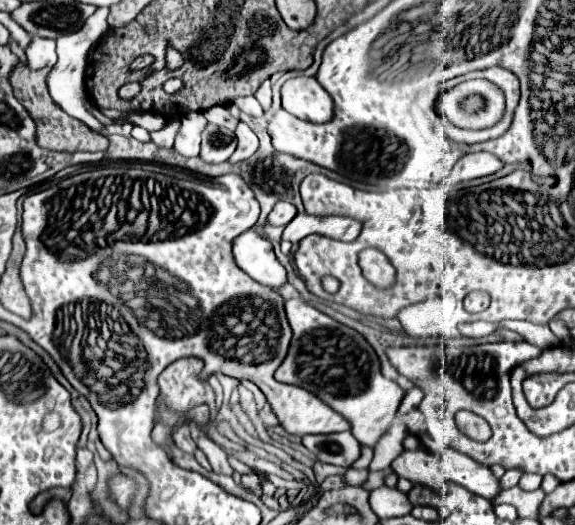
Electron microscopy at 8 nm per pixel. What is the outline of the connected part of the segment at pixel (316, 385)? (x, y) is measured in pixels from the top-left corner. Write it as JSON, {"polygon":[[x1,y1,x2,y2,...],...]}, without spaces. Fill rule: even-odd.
{"polygon":[[287,300,285,312,293,338,275,378,283,384,305,388,323,402,329,402,335,412,351,422,351,434,359,444,375,446,389,428,405,392,381,374,379,360,361,334,331,320,305,300],[329,396,337,400,329,400]]}

